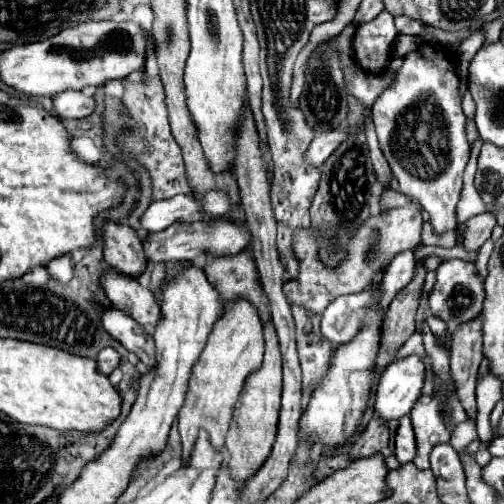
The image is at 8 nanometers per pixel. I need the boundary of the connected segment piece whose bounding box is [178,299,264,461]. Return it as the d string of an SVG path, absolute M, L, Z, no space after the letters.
M236 299L226 305L222 317L216 321L212 333L208 335L208 343L200 353L198 361L192 367L192 375L188 381L188 393L178 413L178 429L182 437L182 461L188 461L188 453L196 443L196 435L200 429L210 433L214 447L224 447L224 437L228 433L230 417L238 395L244 387L248 375L260 369L264 357L264 323L258 315L258 309L248 299Z

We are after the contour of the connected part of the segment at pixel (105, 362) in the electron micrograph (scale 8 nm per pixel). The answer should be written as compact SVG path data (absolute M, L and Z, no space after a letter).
M106 347L104 351L100 351L96 363L104 375L110 375L120 365L120 353L114 347Z

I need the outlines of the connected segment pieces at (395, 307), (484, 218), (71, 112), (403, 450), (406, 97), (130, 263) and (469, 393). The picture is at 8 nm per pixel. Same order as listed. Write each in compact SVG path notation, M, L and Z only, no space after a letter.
M418 265L408 287L404 287L396 295L396 299L392 299L392 303L386 311L386 317L384 317L384 325L382 325L382 341L380 341L376 371L386 367L390 361L394 361L402 343L414 333L416 311L420 305L424 279L426 279L426 269L422 265Z
M488 209L482 215L474 215L465 222L464 247L468 251L476 251L484 245L486 239L492 235L492 227L496 225L496 213L494 209Z
M64 91L54 97L54 109L60 119L82 119L94 113L96 101L82 91Z
M402 417L396 433L396 457L400 463L410 463L416 457L416 437L412 431L410 417Z
M420 45L404 57L396 83L376 99L374 125L380 149L398 181L400 193L416 199L430 213L436 233L456 227L462 173L470 159L466 117L460 107L456 55L444 45Z
M106 223L104 261L114 271L128 277L138 277L148 267L148 259L144 255L140 235L132 227L120 223Z
M474 319L464 327L458 327L450 335L450 373L456 383L458 399L466 411L466 415L476 419L476 373L482 361L482 319Z

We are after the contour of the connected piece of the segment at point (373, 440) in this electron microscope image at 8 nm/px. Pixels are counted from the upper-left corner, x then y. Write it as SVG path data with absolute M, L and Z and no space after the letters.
M374 417L368 423L366 431L350 445L350 455L354 459L370 457L374 453L386 451L388 443L390 443L390 427L388 427L388 423L384 419L380 419L380 417Z

